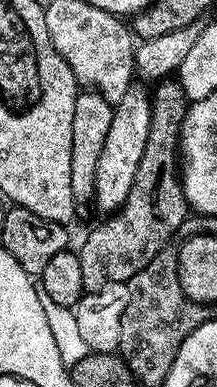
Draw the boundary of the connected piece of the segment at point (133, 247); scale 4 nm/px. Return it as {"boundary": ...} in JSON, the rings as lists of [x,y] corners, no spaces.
{"boundary":[[[167,78],[162,81],[163,88],[154,89],[151,98],[151,121],[149,122],[149,142],[145,142],[145,155],[141,157],[141,166],[137,166],[137,178],[129,190],[129,198],[125,198],[118,212],[108,215],[104,224],[99,224],[83,240],[83,245],[77,248],[81,262],[81,282],[84,292],[96,292],[110,284],[126,284],[153,258],[162,248],[172,243],[171,235],[183,224],[183,219],[189,213],[189,205],[183,193],[181,179],[181,160],[179,150],[179,130],[181,121],[187,117],[189,101],[183,94],[183,88],[178,79]]]}

